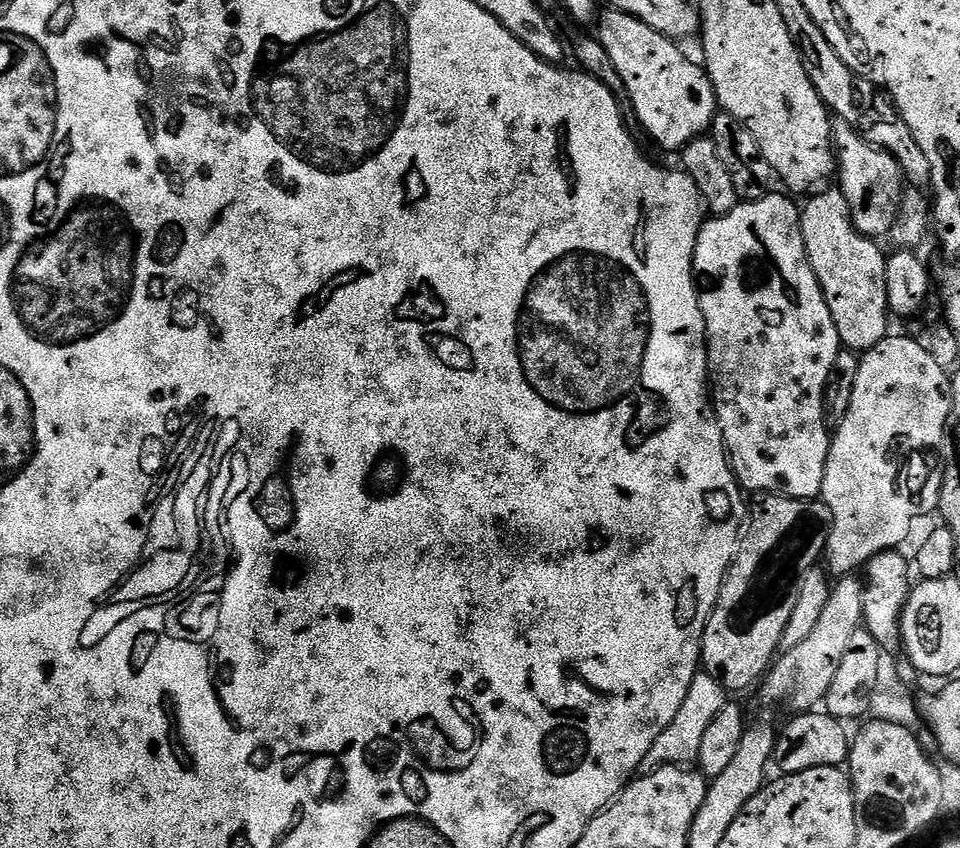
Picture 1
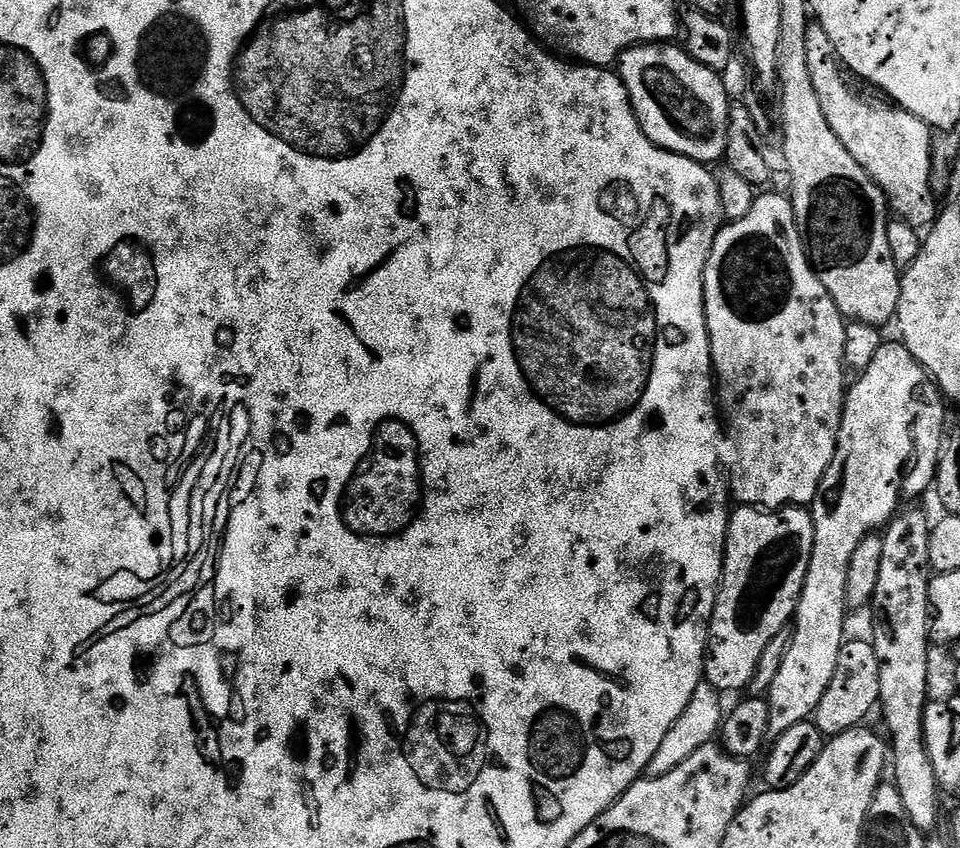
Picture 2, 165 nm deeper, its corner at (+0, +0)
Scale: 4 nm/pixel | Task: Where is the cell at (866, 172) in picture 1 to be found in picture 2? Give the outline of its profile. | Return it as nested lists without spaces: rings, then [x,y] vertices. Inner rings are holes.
[[[815,22],[809,23],[806,30],[806,55],[810,82],[814,82],[814,90],[818,90],[818,102],[822,105],[826,122],[830,122],[830,130],[838,134],[838,142],[850,150],[854,162],[858,162],[858,166],[862,166],[882,189],[889,209],[917,230],[935,224],[938,197],[930,182],[933,129],[899,106],[871,104],[863,100],[840,77],[841,69],[834,46],[830,38],[826,38],[826,30]]]

